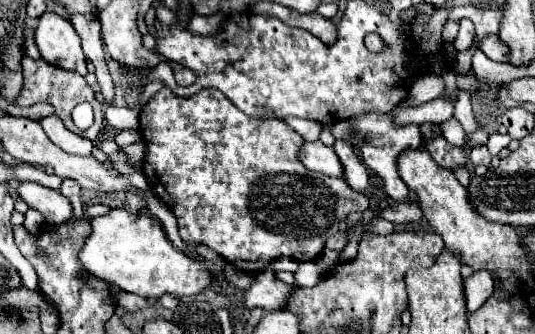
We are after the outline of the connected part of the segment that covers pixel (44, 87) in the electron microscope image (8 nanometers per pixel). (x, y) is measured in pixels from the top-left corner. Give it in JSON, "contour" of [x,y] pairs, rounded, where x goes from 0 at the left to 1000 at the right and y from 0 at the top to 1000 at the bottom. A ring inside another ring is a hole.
{"contour":[[[45,165],[45,177],[41,177],[41,219],[45,219],[45,260],[41,260],[41,272],[37,272],[34,296],[30,296],[30,314],[49,320],[49,314],[75,308],[75,302],[79,302],[79,308],[93,308],[93,314],[101,314],[105,344],[120,362],[123,386],[131,386],[135,398],[153,404],[153,410],[164,410],[164,416],[172,416],[172,422],[187,404],[187,392],[191,392],[191,380],[194,380],[191,314],[176,296],[172,260],[161,249],[161,237],[157,237],[150,219],[142,219],[142,213],[123,213],[123,207],[108,207],[105,195],[93,195],[93,189],[79,183],[79,177],[75,177],[75,183],[64,183],[64,177],[56,177],[52,165]],[[153,302],[164,302],[164,308],[176,320],[176,374],[172,374],[168,386],[161,386],[161,392],[142,386],[138,368],[135,368],[135,350],[131,350],[135,326],[138,326],[146,308],[153,308]]]}

